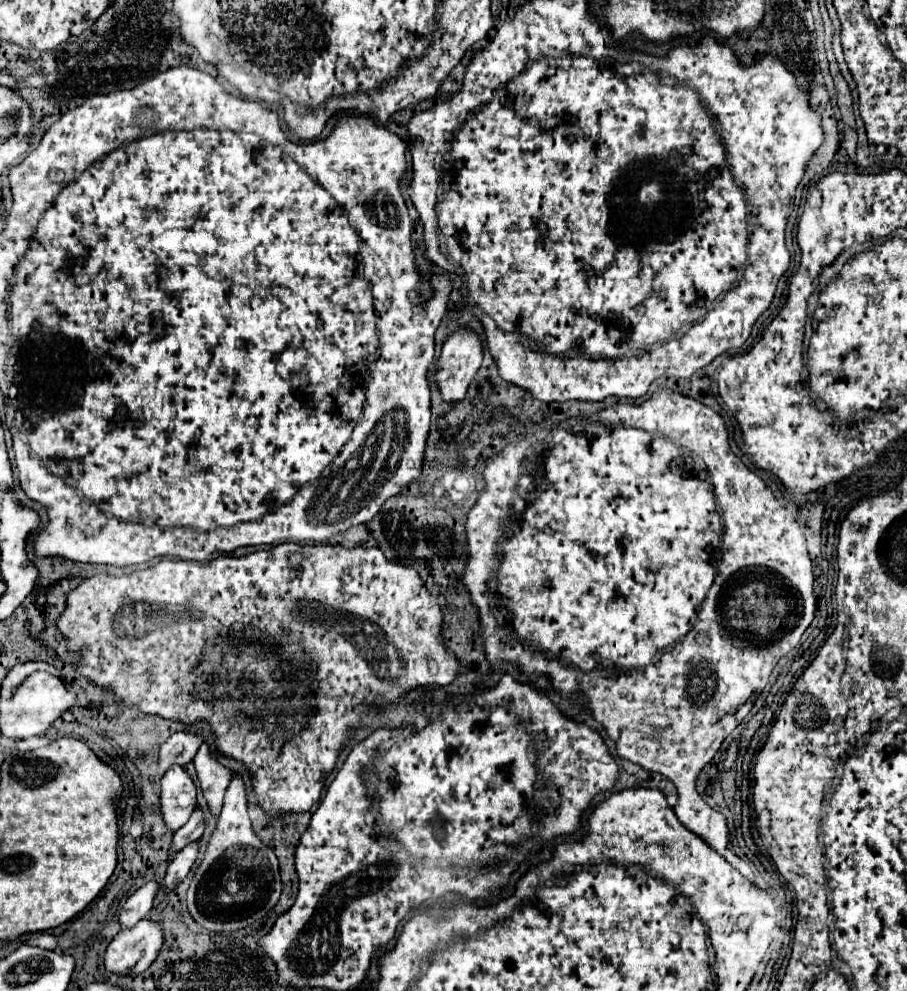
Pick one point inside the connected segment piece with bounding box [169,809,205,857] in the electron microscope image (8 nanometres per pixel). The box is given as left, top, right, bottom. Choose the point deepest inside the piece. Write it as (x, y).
(192, 830)

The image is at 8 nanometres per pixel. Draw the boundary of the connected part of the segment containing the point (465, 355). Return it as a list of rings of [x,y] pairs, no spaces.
[[[467,329],[455,331],[443,345],[437,359],[435,383],[443,401],[459,403],[467,395],[467,387],[483,361],[483,345],[479,337]]]

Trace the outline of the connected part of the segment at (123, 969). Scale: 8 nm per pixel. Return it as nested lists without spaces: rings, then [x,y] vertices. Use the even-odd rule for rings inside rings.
[[[143,919],[139,921],[135,927],[131,929],[121,929],[115,939],[109,943],[107,947],[107,953],[105,953],[105,969],[109,973],[115,973],[115,975],[141,975],[143,971],[149,969],[149,965],[155,961],[159,949],[163,945],[163,931],[161,931],[161,925],[155,923],[155,921],[149,921],[149,919]]]

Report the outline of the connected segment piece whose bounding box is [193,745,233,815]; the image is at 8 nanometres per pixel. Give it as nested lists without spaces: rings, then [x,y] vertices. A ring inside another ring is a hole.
[[[207,745],[199,747],[193,763],[195,763],[195,773],[197,773],[199,785],[203,789],[203,797],[207,801],[207,807],[213,815],[219,815],[219,811],[223,807],[225,789],[227,789],[233,775],[215,757],[211,757]]]

